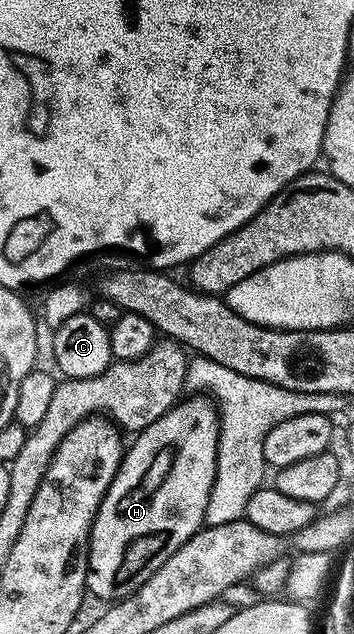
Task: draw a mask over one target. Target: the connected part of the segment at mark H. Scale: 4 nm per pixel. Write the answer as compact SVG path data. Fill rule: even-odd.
M186 396L180 403L168 409L162 417L155 419L155 423L151 423L146 429L141 430L132 438L133 446L130 449L128 446L124 450L119 471L115 475L111 487L105 492L105 498L101 501L101 506L95 515L91 535L89 536L89 566L87 567L85 583L88 592L92 596L94 593L99 600L105 601L104 603L121 601L124 597L130 597L139 587L143 587L143 583L147 583L147 579L151 579L151 575L155 575L155 571L159 571L159 567L163 567L163 563L167 563L167 559L171 559L171 555L175 555L175 551L179 551L179 547L183 547L183 543L187 543L187 539L194 537L205 525L207 499L211 495L211 487L217 474L217 440L219 439L221 426L216 404L208 396L193 396L197 397Z

